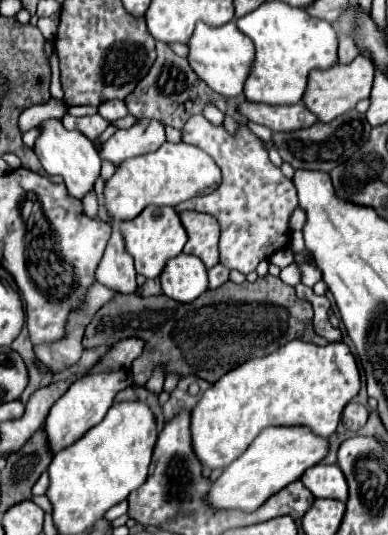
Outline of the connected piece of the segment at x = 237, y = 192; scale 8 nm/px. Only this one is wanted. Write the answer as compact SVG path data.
M202 113L194 115L186 121L186 125L182 127L182 141L200 147L202 151L206 151L216 165L222 171L222 183L216 191L208 193L208 195L198 195L192 197L190 201L184 201L182 205L176 205L174 209L178 213L186 211L186 209L194 209L194 211L202 211L202 213L210 213L218 219L220 229L222 229L222 237L220 237L220 263L228 269L236 269L244 275L256 271L256 265L264 259L268 259L272 253L280 251L280 249L288 249L290 245L290 217L294 213L294 209L298 207L296 201L296 187L292 185L292 181L288 177L284 177L284 173L280 171L280 167L276 167L270 159L268 159L268 149L266 143L256 137L244 123L238 123L236 133L228 133L224 125L214 125L210 123Z

